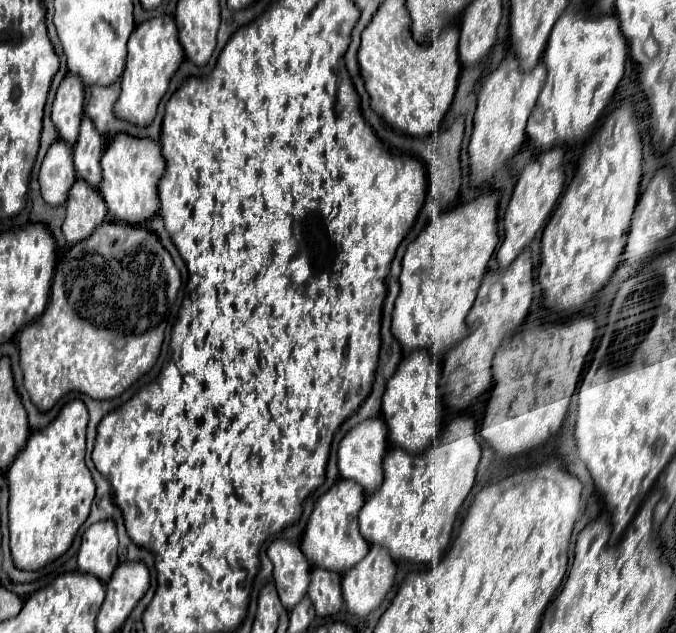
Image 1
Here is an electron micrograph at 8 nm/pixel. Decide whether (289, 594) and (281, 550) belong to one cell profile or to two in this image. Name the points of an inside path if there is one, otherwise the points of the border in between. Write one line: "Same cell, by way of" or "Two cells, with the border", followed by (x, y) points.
Same cell, by way of (280, 578), (287, 565)

